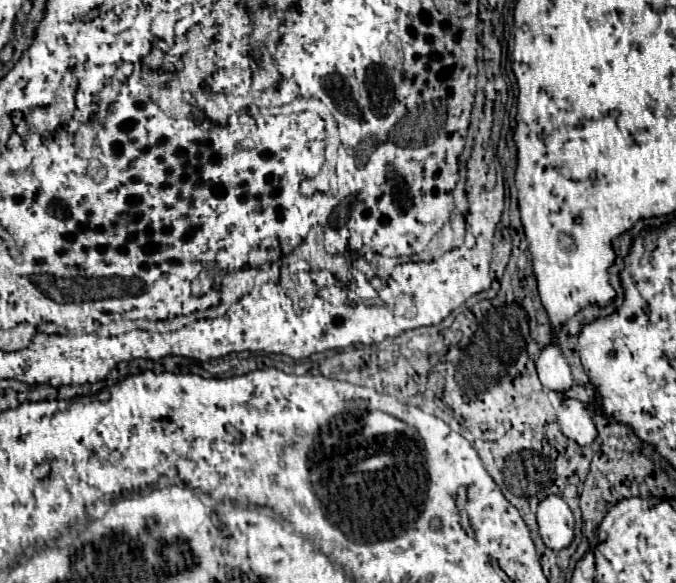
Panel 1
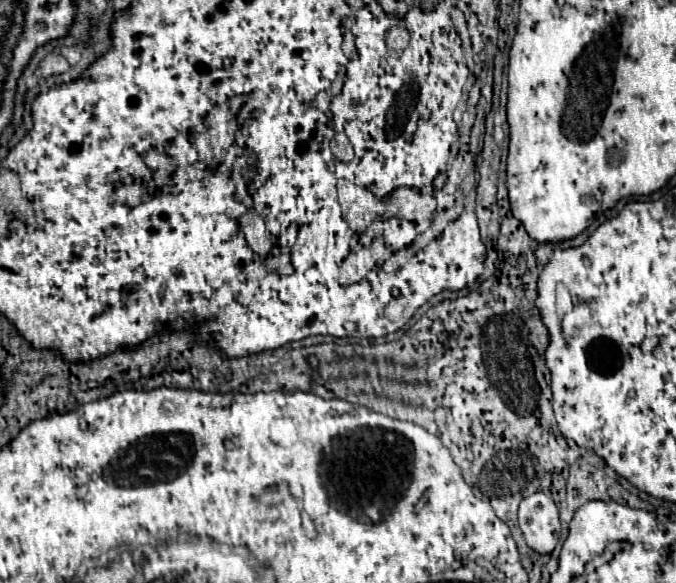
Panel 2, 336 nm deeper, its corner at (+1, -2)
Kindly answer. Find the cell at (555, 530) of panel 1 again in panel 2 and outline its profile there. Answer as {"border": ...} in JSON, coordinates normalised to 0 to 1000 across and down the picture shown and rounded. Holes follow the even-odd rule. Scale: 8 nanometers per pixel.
{"border":[[[791,844],[768,864],[768,906],[783,940],[797,950],[815,950],[830,913],[827,875],[803,844]]]}

